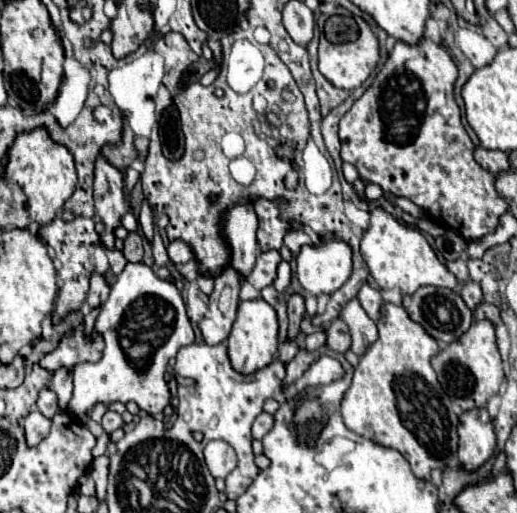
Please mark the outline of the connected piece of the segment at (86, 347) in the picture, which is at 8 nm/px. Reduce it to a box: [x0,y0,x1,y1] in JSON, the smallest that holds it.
[41,326,103,372]

